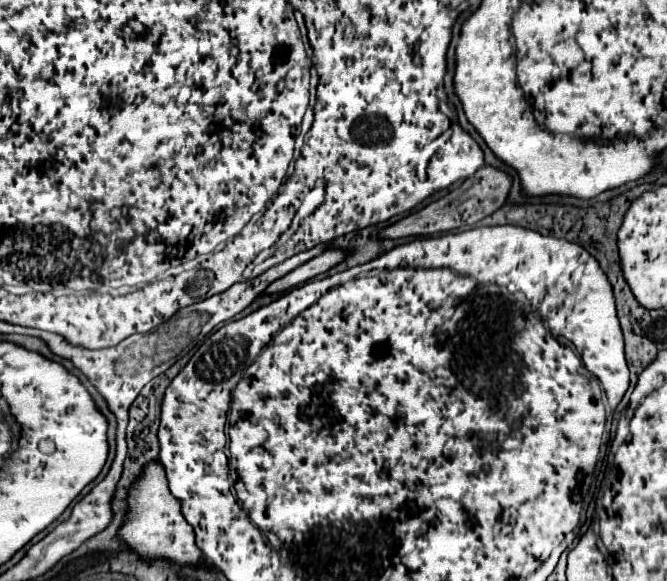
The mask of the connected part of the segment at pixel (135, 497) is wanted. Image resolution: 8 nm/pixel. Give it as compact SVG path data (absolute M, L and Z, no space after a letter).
M153 463L149 465L145 471L143 471L143 477L135 483L135 487L131 489L131 495L129 495L129 521L121 527L119 531L119 537L135 551L139 553L141 557L149 557L149 559L155 559L155 557L169 557L173 561L179 561L179 563L197 563L201 551L197 549L195 545L195 537L193 537L193 529L187 525L187 521L183 519L181 511L179 511L179 501L173 499L173 495L169 493L167 489L167 479L165 479L165 473L163 473L163 467L161 463Z

